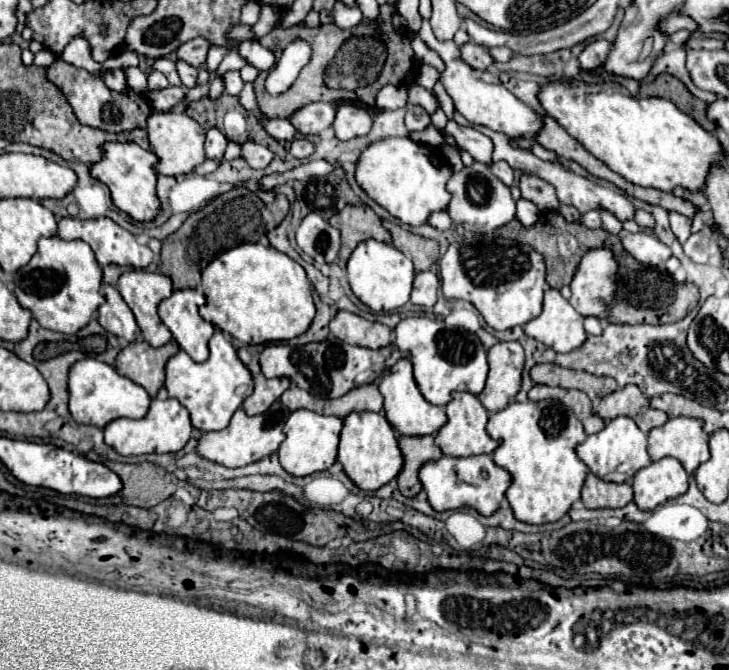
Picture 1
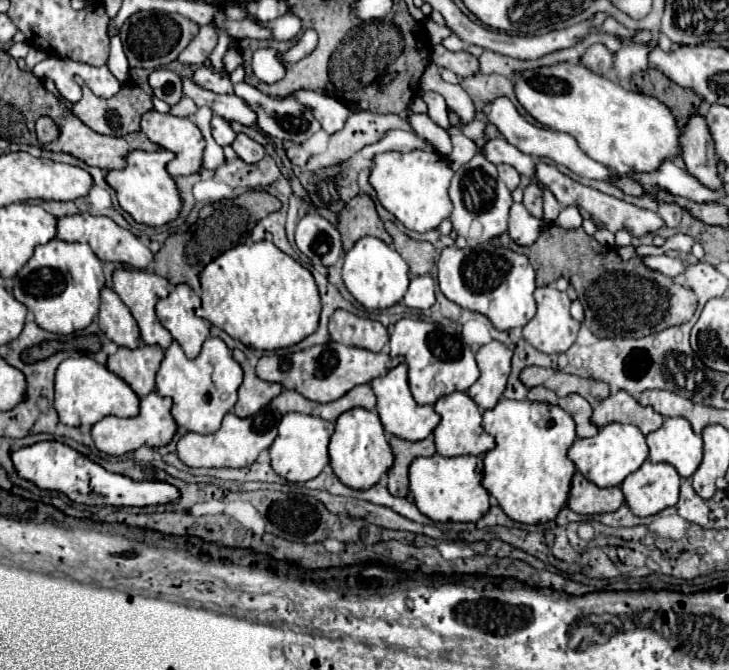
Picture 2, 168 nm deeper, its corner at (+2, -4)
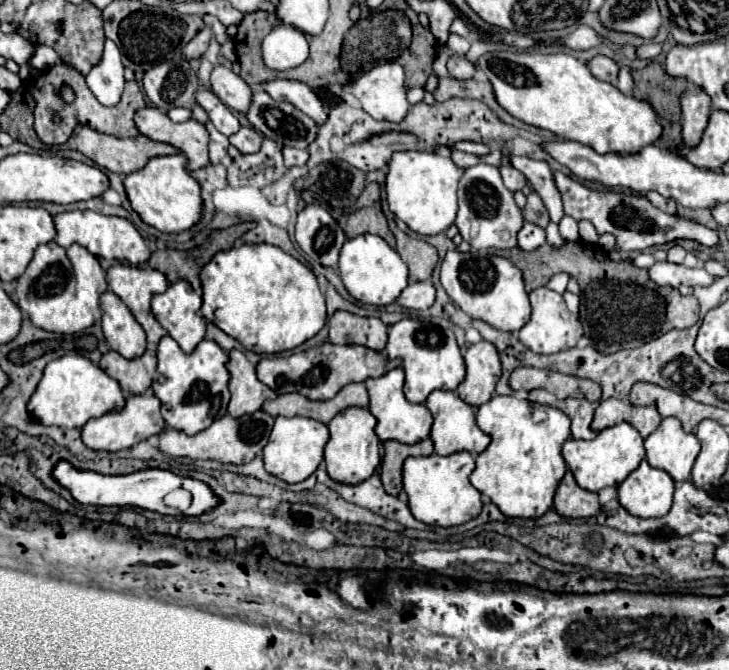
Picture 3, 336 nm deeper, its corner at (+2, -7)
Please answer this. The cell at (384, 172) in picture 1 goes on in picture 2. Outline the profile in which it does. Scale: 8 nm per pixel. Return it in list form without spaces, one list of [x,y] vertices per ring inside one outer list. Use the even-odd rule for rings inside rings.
[[[407,151],[407,153],[381,153],[375,155],[369,183],[373,185],[379,203],[395,215],[407,229],[425,233],[435,229],[443,219],[451,215],[451,199],[447,195],[449,183],[451,183],[453,171],[447,165],[445,157],[439,153],[427,153],[427,151]]]

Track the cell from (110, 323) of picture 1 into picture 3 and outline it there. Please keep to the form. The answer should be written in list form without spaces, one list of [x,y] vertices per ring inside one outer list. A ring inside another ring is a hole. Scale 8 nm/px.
[[[111,290],[101,294],[101,310],[103,334],[111,350],[119,352],[123,358],[139,358],[139,354],[145,352],[147,336],[139,322],[135,322],[131,310]]]

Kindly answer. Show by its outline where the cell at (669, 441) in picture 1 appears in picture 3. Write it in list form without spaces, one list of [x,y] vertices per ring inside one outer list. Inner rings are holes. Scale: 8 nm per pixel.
[[[663,418],[659,428],[645,438],[647,460],[665,470],[675,482],[689,480],[693,462],[701,450],[695,434],[687,434],[677,418]]]

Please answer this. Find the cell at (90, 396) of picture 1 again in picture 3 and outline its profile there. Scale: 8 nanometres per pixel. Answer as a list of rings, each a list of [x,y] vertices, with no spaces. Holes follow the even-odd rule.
[[[67,354],[47,362],[39,386],[31,394],[27,402],[27,410],[41,424],[61,426],[61,428],[83,428],[87,420],[103,416],[111,410],[119,410],[125,404],[125,396],[119,384],[109,378],[99,366],[95,366],[89,358],[79,354]]]

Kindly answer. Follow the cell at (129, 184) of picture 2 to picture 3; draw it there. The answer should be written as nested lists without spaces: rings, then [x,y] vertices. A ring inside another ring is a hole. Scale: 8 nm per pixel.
[[[183,154],[157,156],[143,170],[127,174],[123,182],[133,210],[141,216],[143,222],[151,224],[161,232],[181,234],[201,220],[203,212],[203,198],[199,194],[201,186],[187,170],[187,158]]]

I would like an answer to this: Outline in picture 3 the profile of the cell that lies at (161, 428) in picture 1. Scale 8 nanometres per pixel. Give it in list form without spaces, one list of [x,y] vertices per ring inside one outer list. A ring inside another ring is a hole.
[[[135,394],[125,398],[125,406],[121,410],[107,412],[99,418],[91,418],[83,428],[81,428],[81,440],[85,446],[93,450],[107,450],[107,452],[117,452],[123,448],[131,448],[133,444],[147,440],[149,436],[155,436],[163,430],[165,420],[161,418],[159,412],[161,402],[155,398],[155,394]]]

